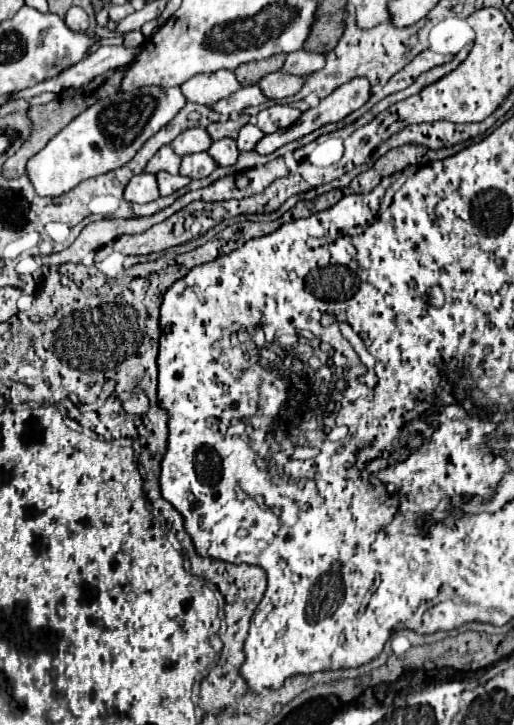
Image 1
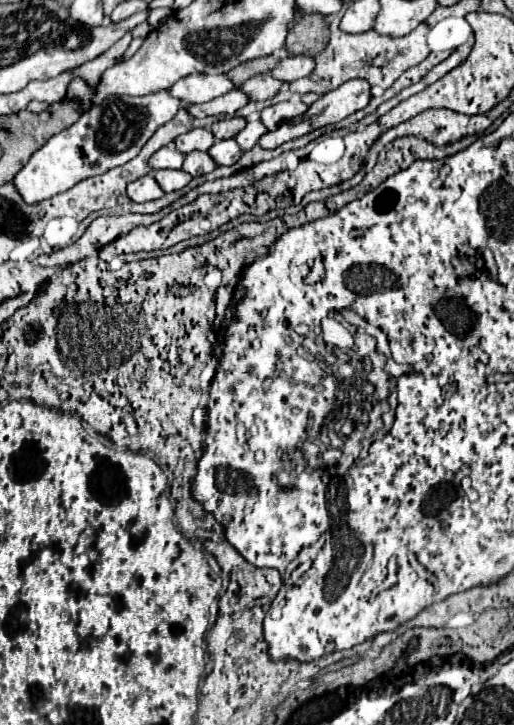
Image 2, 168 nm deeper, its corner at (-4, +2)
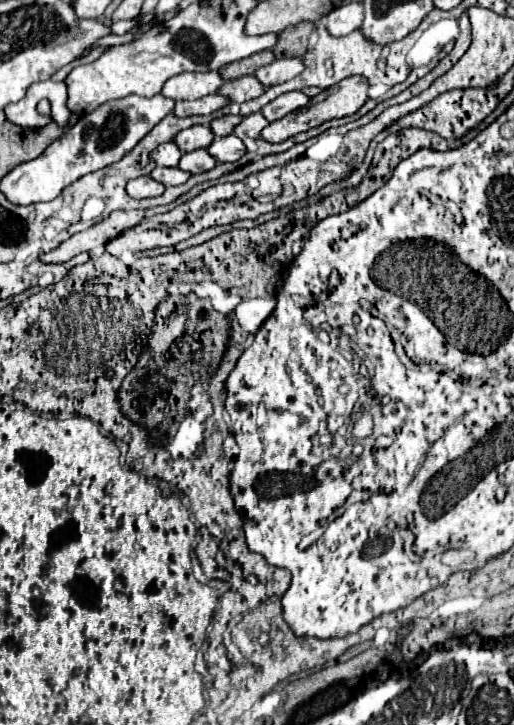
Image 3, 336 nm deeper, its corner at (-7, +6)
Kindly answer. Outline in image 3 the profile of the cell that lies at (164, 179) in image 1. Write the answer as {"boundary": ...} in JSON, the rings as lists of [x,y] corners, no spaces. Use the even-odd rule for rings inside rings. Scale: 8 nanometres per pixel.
{"boundary":[[[156,166],[150,176],[154,180],[162,182],[164,186],[178,186],[178,184],[184,184],[190,178],[190,174],[180,170],[180,168],[160,168],[160,166]]]}

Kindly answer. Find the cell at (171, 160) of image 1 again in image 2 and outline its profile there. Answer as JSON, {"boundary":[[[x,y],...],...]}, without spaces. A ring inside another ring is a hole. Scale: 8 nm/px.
{"boundary":[[[167,144],[167,146],[163,146],[161,150],[157,150],[157,152],[151,156],[149,164],[151,164],[153,170],[163,170],[163,168],[179,170],[181,164],[183,164],[183,160],[185,160],[185,156],[183,156],[173,144]]]}

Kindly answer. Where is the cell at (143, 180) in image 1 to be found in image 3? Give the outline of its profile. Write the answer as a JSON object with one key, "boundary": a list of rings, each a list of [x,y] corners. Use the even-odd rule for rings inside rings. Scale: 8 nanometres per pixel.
{"boundary":[[[140,176],[126,184],[126,192],[132,198],[152,198],[152,196],[162,196],[164,186],[158,184],[152,176]]]}

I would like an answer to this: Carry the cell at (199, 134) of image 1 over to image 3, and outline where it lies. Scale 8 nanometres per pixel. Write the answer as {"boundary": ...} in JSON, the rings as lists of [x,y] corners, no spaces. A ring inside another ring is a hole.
{"boundary":[[[190,126],[174,136],[174,142],[182,152],[208,148],[212,144],[212,140],[214,140],[214,134],[208,126]]]}

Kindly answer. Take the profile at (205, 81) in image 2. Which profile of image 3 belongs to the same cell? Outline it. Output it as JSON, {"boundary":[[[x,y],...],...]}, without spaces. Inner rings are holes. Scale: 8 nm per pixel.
{"boundary":[[[182,72],[166,80],[162,86],[162,96],[172,100],[196,100],[208,94],[216,94],[224,80],[218,72]]]}

